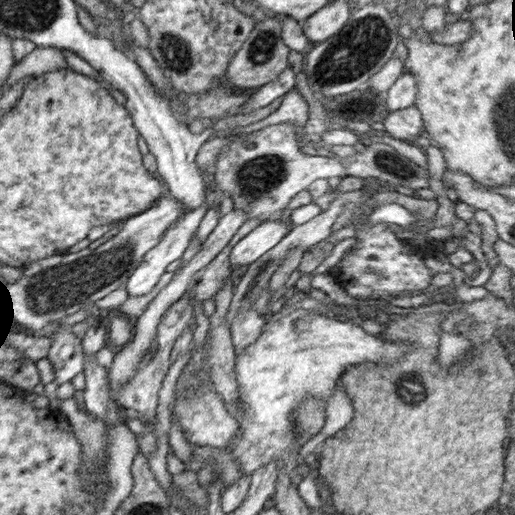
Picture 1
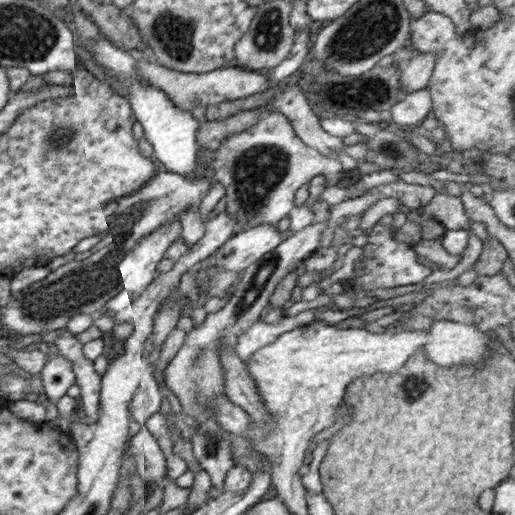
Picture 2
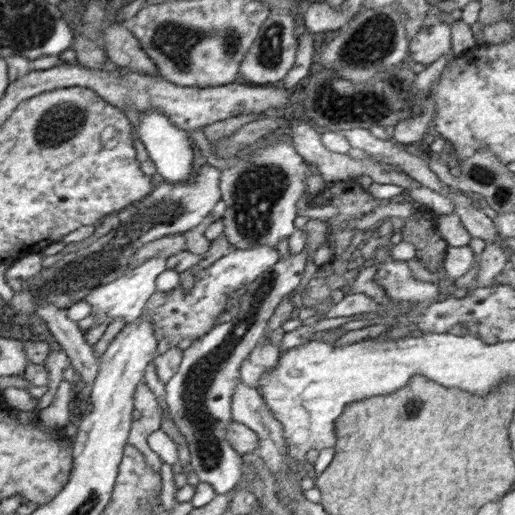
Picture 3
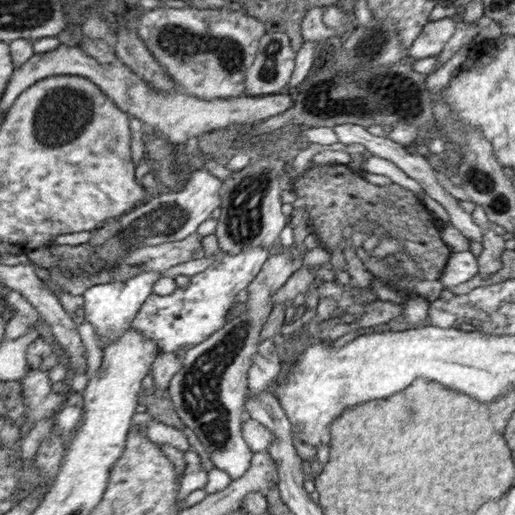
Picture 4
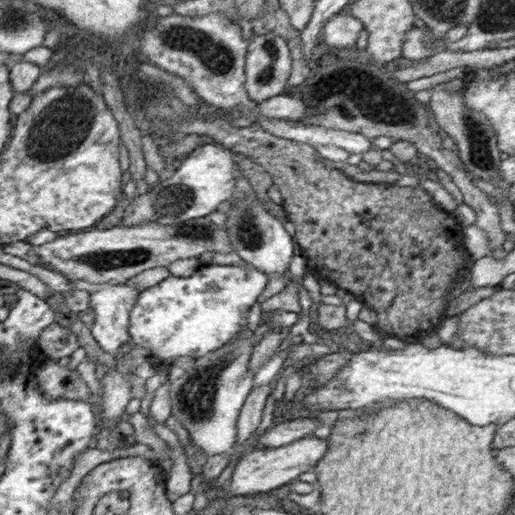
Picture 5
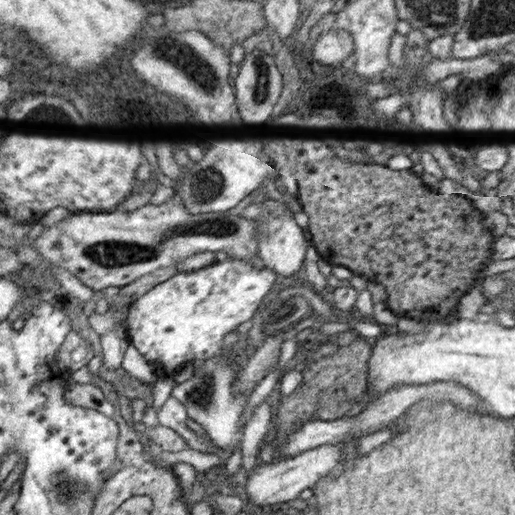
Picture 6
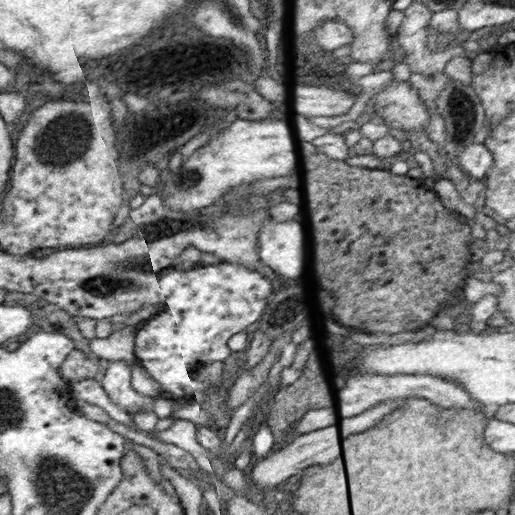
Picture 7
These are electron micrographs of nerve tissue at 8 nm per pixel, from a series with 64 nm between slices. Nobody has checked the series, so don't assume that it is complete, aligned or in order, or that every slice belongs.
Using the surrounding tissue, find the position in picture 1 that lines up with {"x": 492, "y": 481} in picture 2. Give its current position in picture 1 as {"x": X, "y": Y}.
{"x": 481, "y": 503}

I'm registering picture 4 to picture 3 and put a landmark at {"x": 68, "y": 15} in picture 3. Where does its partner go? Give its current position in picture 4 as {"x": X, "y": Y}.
{"x": 72, "y": 0}

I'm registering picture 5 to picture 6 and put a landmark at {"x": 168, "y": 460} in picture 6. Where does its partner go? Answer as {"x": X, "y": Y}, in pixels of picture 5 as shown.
{"x": 149, "y": 456}

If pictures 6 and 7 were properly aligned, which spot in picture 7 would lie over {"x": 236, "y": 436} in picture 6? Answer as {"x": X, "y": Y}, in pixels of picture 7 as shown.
{"x": 235, "y": 428}

